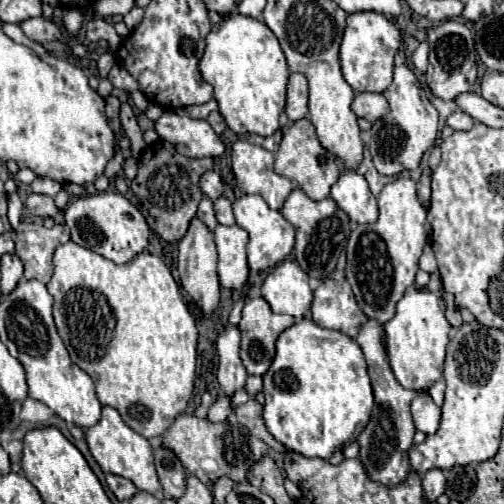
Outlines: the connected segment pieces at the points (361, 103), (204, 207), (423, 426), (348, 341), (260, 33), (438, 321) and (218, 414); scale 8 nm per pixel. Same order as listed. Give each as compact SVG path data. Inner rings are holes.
M361 92L355 96L351 110L369 122L375 122L387 114L387 98L377 92Z
M205 196L199 204L199 210L197 210L197 218L213 232L213 228L217 226L217 220L215 220L215 214L213 214L213 202Z
M419 394L417 398L413 398L411 402L411 414L413 414L413 422L415 428L419 432L425 432L427 436L435 434L441 422L441 408L435 406L435 402L431 400L431 396L427 394Z
M311 318L295 322L277 338L277 354L263 376L263 394L263 420L267 430L285 448L307 458L329 458L335 450L355 442L367 426L373 408L373 386L359 344L339 330L317 326Z
M229 14L207 36L207 48L199 62L205 82L213 86L219 112L235 134L273 136L279 130L279 116L285 112L285 86L289 66L275 34L265 22L241 14Z
M415 286L407 288L405 296L397 304L397 314L383 324L383 346L387 350L387 360L403 388L417 392L429 390L443 376L449 328L451 324L443 316L439 296L431 292L417 292Z
M219 394L217 400L211 404L211 408L207 412L207 420L211 420L211 422L223 422L223 420L229 418L229 414L231 414L231 410L229 410L229 398Z

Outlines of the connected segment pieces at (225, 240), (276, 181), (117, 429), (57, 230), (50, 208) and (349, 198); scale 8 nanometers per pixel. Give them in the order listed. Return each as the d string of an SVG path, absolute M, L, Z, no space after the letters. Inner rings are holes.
M217 226L215 244L219 254L219 282L229 290L243 290L249 280L247 232L239 226Z
M235 142L231 150L231 168L243 194L259 194L269 208L281 210L293 190L293 182L273 170L275 156L261 146Z
M103 406L101 412L101 420L85 430L85 440L89 444L89 450L93 454L93 458L97 460L97 464L101 466L101 470L105 474L117 474L123 476L127 480L131 480L139 490L149 492L153 496L161 494L161 484L157 480L157 472L155 472L155 464L153 464L153 450L149 446L149 442L137 434L135 430L131 430L119 416L119 412L111 406Z
M21 222L17 228L15 254L25 266L25 278L47 284L53 276L55 248L68 241L70 234L65 224L47 229L43 224Z
M31 194L27 200L25 200L25 208L29 214L33 216L39 216L39 218L55 218L55 214L59 212L59 208L55 206L53 198L51 196L45 196L45 194Z
M343 172L331 188L331 198L353 224L371 224L377 216L377 200L369 192L365 178L357 172Z

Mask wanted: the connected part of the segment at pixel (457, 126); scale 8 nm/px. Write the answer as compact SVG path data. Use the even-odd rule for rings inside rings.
M453 112L447 120L447 124L453 128L453 130L471 130L473 128L473 118L467 116L465 112Z

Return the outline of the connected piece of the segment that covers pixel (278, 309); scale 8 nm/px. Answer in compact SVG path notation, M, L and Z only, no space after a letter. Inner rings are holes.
M285 260L273 268L261 286L261 296L275 314L289 314L297 320L311 310L313 302L309 276L295 260Z

